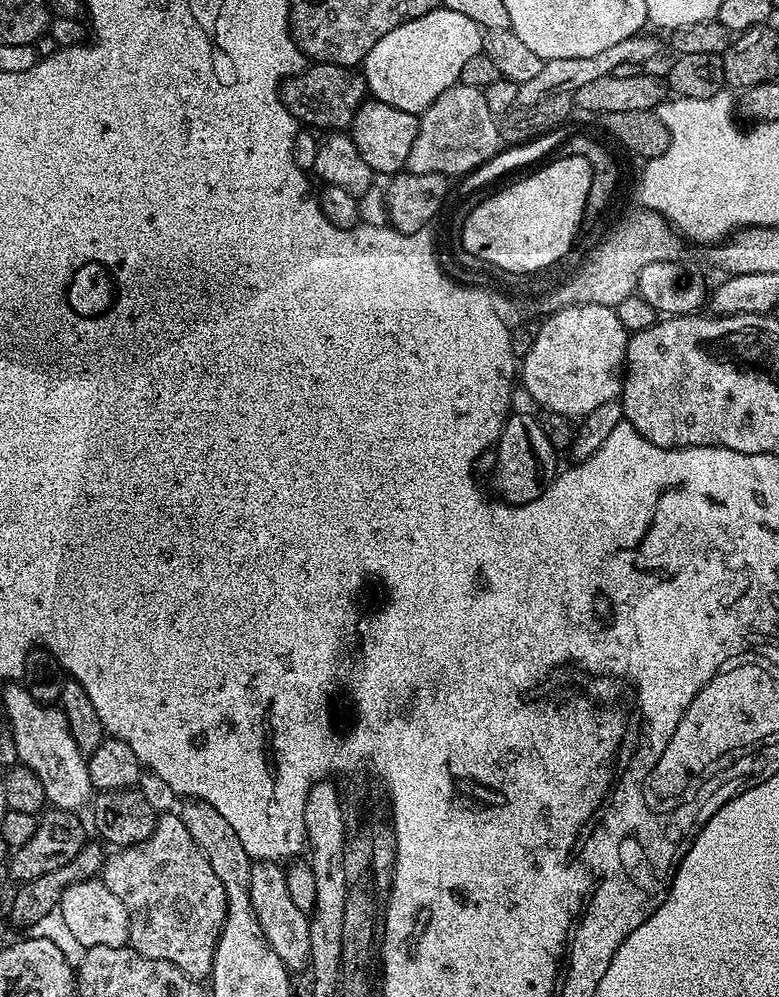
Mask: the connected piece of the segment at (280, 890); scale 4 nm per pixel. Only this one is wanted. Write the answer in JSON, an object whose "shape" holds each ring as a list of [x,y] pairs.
{"shape":[[[256,862],[250,870],[250,902],[254,906],[254,914],[258,918],[258,926],[262,926],[262,934],[266,934],[266,942],[282,958],[289,970],[309,967],[310,926],[309,913],[298,910],[298,906],[290,899],[290,890],[286,887],[286,871],[276,862]]]}

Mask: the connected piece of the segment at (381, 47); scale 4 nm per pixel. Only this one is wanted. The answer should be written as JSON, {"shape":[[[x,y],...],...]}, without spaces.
{"shape":[[[437,6],[410,22],[402,22],[402,26],[394,26],[390,34],[382,34],[374,42],[362,65],[364,83],[371,99],[419,114],[436,101],[438,94],[453,88],[466,62],[480,54],[483,47],[480,25],[466,14],[458,14],[458,10]]]}

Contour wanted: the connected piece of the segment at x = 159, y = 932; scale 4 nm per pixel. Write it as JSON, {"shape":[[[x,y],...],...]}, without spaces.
{"shape":[[[161,815],[150,838],[113,851],[104,861],[102,879],[110,894],[118,894],[122,906],[126,906],[128,944],[135,952],[151,960],[169,960],[191,980],[203,981],[211,977],[214,950],[228,909],[226,890],[194,838],[190,838],[190,830],[186,830],[179,815]]]}

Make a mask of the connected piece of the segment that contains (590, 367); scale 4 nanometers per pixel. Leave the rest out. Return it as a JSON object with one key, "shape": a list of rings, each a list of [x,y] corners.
{"shape":[[[583,304],[582,306],[570,306],[552,313],[543,321],[544,325],[536,328],[537,337],[534,338],[534,344],[530,347],[529,353],[522,358],[522,367],[519,369],[518,376],[524,380],[524,388],[532,395],[532,400],[536,404],[541,404],[541,409],[549,412],[557,412],[569,418],[582,418],[586,414],[590,414],[590,410],[594,410],[598,406],[602,406],[602,402],[610,402],[617,399],[622,392],[622,369],[624,368],[624,355],[628,349],[629,332],[622,326],[622,322],[618,322],[618,314],[615,308],[607,308],[606,306],[594,306],[593,304]]]}

